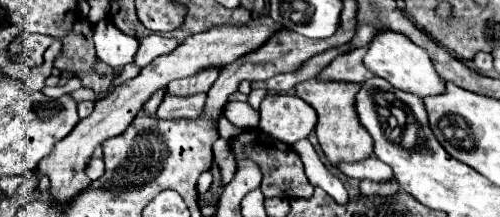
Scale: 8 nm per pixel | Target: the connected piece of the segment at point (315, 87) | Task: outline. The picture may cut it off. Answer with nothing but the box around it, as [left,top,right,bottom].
[295,79,373,167]

